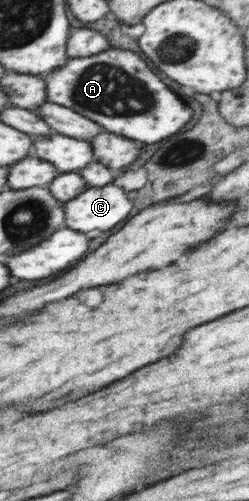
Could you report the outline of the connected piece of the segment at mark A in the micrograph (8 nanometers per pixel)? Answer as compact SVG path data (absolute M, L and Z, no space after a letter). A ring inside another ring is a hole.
M115 48L83 59L71 58L71 63L44 77L46 101L87 115L102 125L104 131L124 135L127 139L143 141L147 145L163 141L179 133L191 121L193 110L171 93L171 89L145 65L147 63L137 53ZM131 89L135 89L135 95L131 95ZM141 97L145 97L145 111L141 109Z

